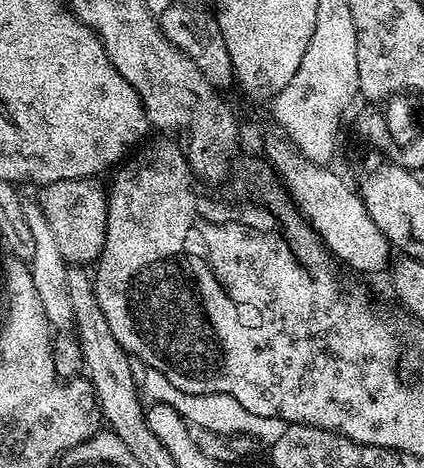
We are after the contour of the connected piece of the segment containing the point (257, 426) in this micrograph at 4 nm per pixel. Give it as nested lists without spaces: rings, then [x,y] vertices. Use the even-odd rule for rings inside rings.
[[[154,368],[144,369],[139,380],[139,388],[146,401],[171,406],[180,414],[182,421],[188,422],[194,429],[206,428],[209,432],[218,432],[219,435],[225,436],[224,438],[252,436],[260,445],[263,443],[265,446],[271,446],[279,442],[279,438],[283,438],[287,427],[286,421],[279,418],[263,418],[259,414],[251,414],[251,410],[243,410],[243,406],[239,406],[237,400],[187,394],[171,386],[171,382],[167,382],[167,378]]]

